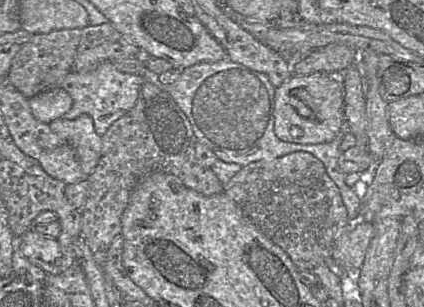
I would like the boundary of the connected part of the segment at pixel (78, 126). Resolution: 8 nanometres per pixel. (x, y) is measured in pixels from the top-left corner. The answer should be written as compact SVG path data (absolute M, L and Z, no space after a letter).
M87 114L74 120L59 118L49 126L74 149L82 171L89 176L99 161L102 148L102 137L96 133L92 118Z

